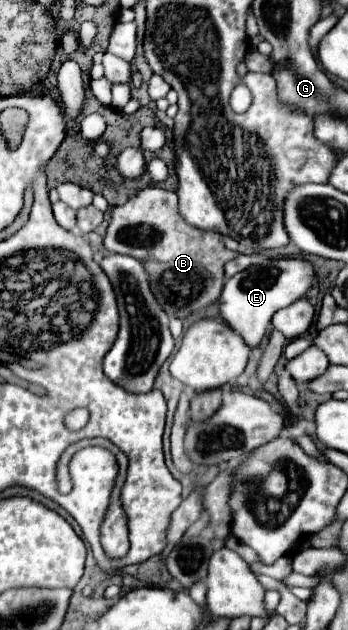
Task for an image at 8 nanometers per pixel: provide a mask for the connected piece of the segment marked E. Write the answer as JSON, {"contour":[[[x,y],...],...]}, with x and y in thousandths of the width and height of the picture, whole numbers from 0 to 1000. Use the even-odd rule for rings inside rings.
{"contour":[[[759,411],[649,443],[632,468],[632,503],[678,522],[718,551],[736,551],[776,522],[776,503],[799,490],[868,475],[897,459],[902,440],[908,427],[879,411]]]}

